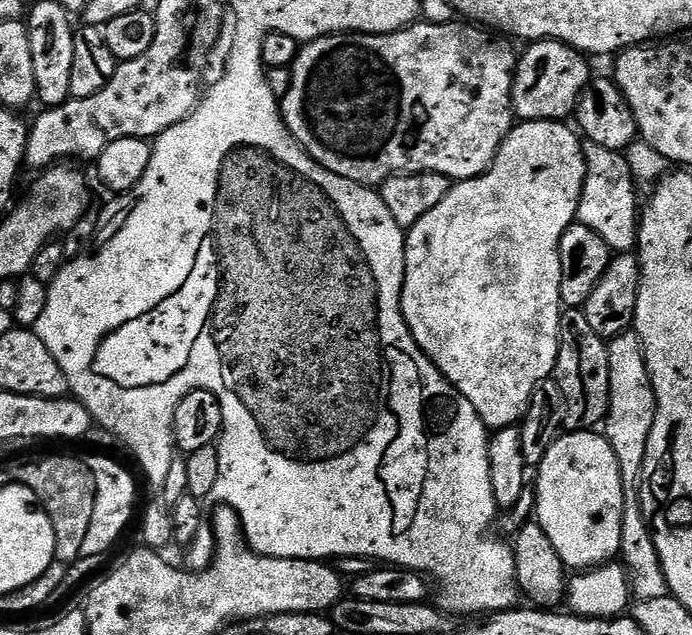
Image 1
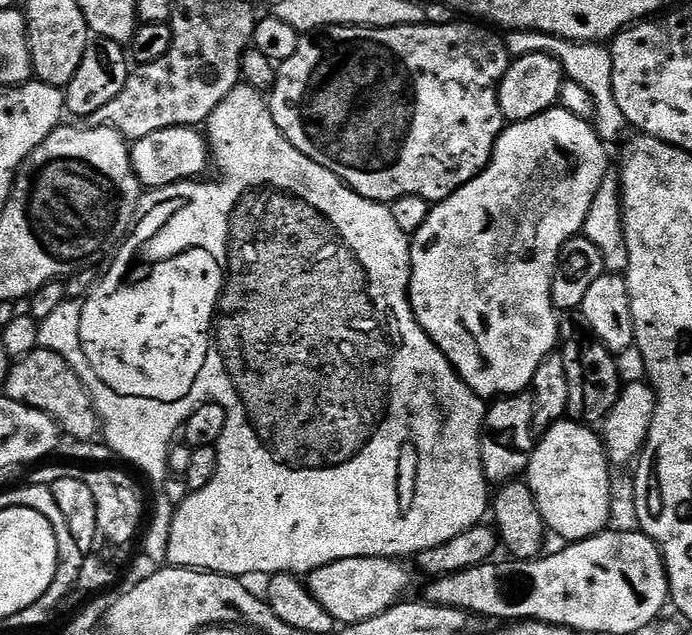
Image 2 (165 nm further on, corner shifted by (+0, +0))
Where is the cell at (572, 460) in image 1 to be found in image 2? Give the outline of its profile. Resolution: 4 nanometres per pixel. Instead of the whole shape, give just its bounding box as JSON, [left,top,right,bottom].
[526,418,612,542]

